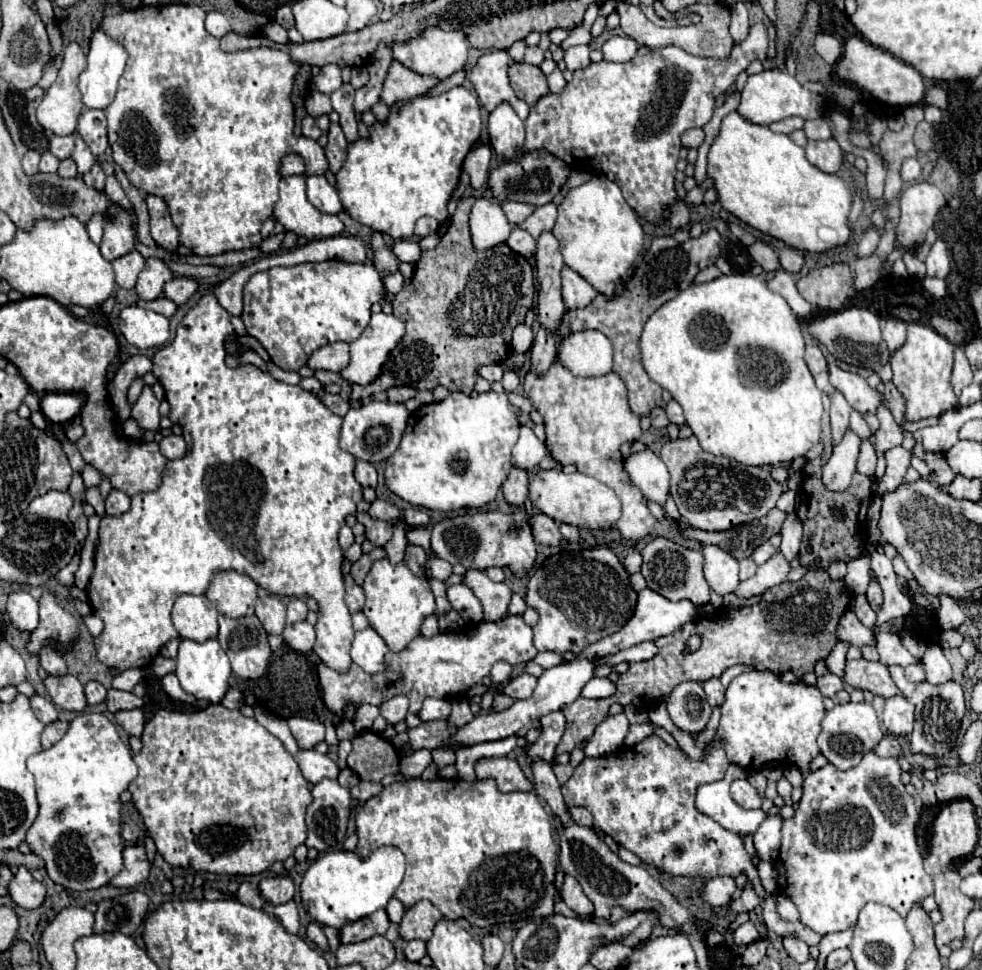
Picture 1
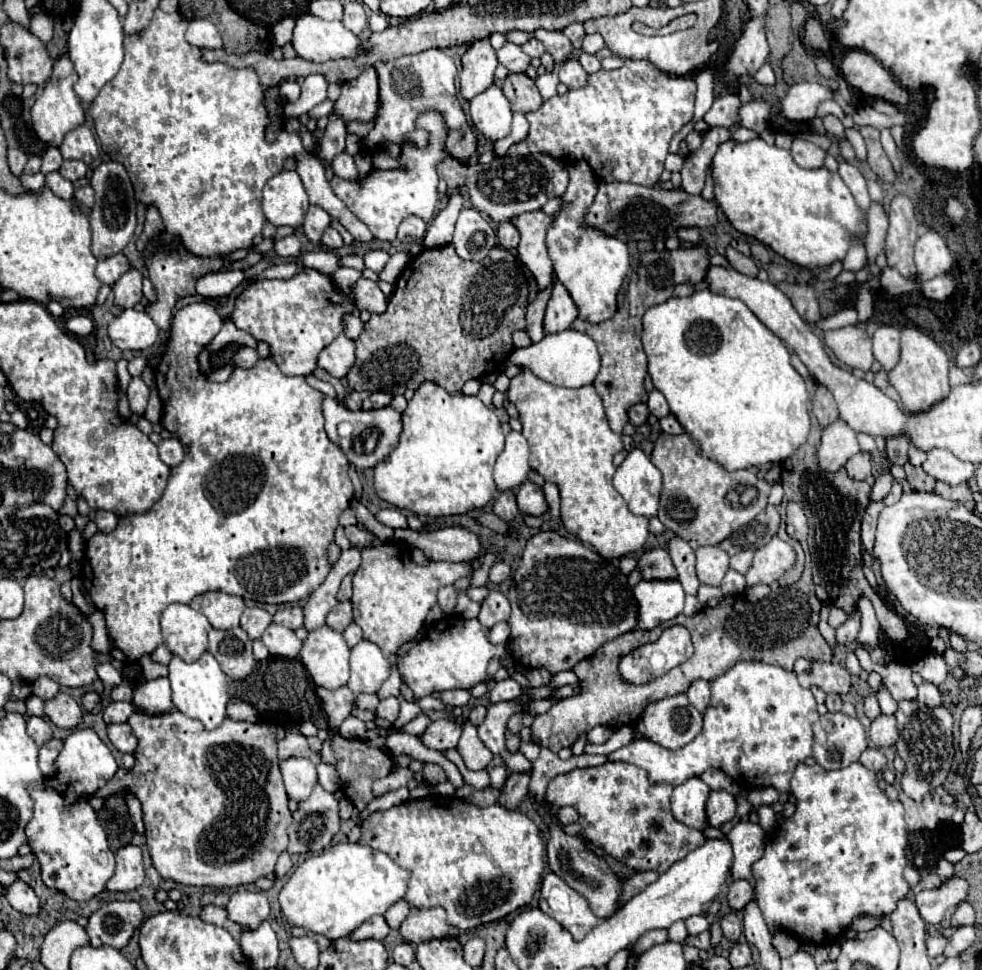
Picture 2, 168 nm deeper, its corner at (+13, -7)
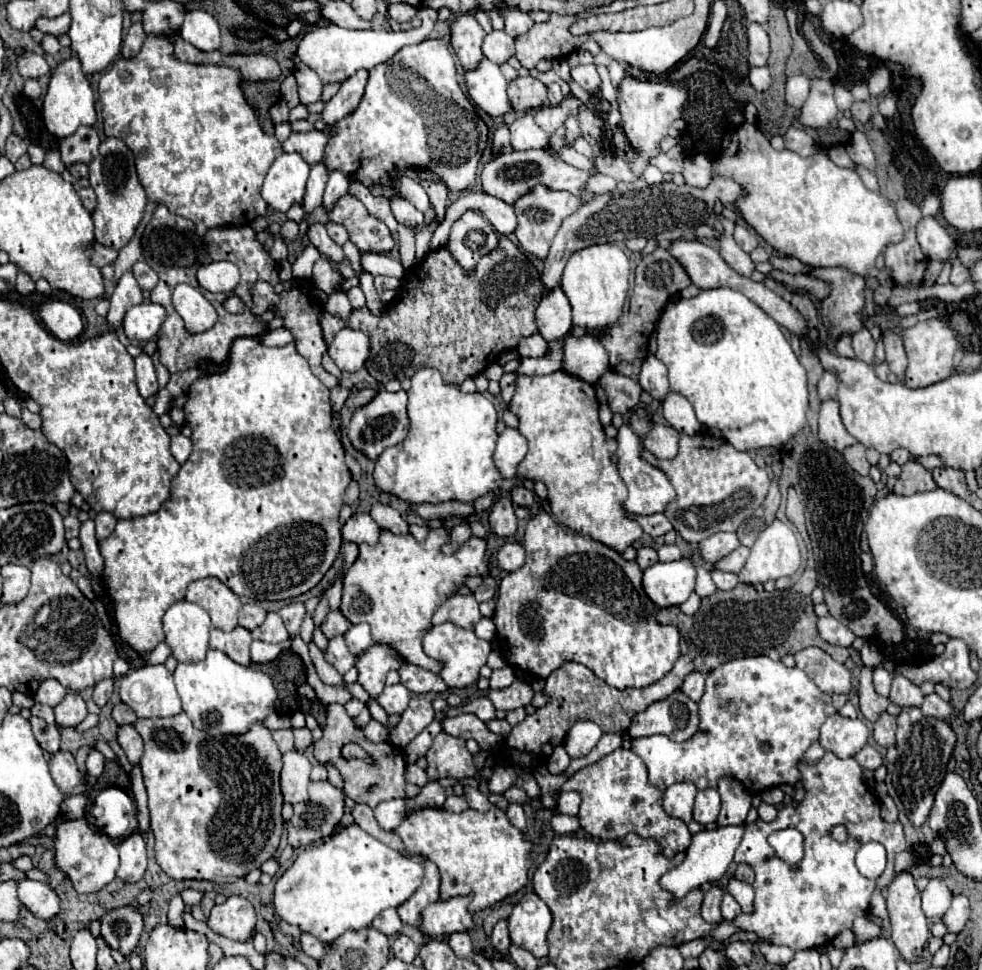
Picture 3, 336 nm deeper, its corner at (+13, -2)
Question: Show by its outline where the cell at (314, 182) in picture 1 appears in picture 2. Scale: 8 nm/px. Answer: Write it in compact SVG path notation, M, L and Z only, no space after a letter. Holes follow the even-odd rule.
M309 207L307 215L305 215L305 223L303 223L303 233L305 237L313 243L313 245L321 245L321 235L323 231L329 227L331 217L327 215L327 211L323 211L321 207Z

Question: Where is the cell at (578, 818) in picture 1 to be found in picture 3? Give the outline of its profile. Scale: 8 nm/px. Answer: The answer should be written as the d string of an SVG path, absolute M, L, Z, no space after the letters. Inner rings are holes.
M563 792L557 800L557 810L561 814L577 816L579 814L579 804L581 804L581 798L579 798L577 792Z

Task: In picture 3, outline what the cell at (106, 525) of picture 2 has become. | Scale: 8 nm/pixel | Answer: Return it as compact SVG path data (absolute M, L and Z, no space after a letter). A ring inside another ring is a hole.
M99 512L99 514L95 516L97 538L99 538L99 540L101 540L101 538L107 538L107 536L113 532L115 524L117 524L117 518L115 518L111 512Z

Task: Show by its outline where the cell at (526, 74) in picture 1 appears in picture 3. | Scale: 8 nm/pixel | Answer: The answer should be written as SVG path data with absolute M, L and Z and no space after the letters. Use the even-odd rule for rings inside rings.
M531 76L525 78L515 78L513 82L509 82L509 100L513 110L517 112L527 112L527 110L535 110L539 106L545 104L547 100L547 88L541 80L535 80Z

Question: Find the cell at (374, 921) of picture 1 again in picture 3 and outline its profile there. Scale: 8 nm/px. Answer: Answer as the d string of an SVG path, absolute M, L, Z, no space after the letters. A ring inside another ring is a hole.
M395 908L383 910L383 914L379 914L379 918L375 918L369 928L375 928L375 930L383 932L385 936L395 936L401 930L401 918L397 916Z

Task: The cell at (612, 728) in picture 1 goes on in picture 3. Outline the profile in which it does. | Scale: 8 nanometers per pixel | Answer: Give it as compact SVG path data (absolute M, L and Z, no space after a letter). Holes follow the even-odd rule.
M583 720L583 722L577 722L577 724L569 730L563 746L565 746L565 750L567 750L567 754L569 754L571 758L575 758L575 756L585 756L587 752L591 752L591 750L595 748L595 744L599 742L601 734L603 734L603 732L601 732L601 728L599 728L595 722Z

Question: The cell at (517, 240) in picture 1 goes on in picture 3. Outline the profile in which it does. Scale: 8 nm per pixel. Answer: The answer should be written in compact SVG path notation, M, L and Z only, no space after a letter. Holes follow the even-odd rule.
M469 192L465 196L461 196L457 202L453 202L447 212L445 212L445 218L443 222L439 224L439 228L435 230L433 234L433 240L431 240L431 246L433 248L439 248L439 246L445 246L447 244L447 236L449 236L449 230L453 226L453 222L465 212L465 210L479 210L485 214L485 218L495 226L495 230L503 236L509 236L515 232L517 228L517 218L515 218L515 212L513 212L513 206L505 204L503 200L499 198L493 198L485 192Z

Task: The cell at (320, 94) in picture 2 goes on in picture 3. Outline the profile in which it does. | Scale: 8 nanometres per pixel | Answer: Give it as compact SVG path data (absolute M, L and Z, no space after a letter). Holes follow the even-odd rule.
M297 56L291 58L295 64L295 78L299 84L299 98L301 104L313 104L317 100L321 100L321 92L323 92L323 82L319 82L319 76L315 74L315 70L311 70L307 64L303 64Z

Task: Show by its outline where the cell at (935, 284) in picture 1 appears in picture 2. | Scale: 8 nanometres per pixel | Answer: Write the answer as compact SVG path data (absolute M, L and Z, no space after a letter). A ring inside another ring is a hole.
M950 273L939 275L935 279L921 283L923 295L933 299L933 301L945 301L953 293L953 289L955 289L955 280Z

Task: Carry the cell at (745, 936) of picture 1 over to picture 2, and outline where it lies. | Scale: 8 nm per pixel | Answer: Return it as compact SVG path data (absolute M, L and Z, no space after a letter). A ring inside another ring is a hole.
M729 913L729 915L725 915L725 917L721 919L721 927L723 927L723 933L725 933L727 939L737 941L739 935L741 935L743 923L741 923L741 917L739 917L737 913Z

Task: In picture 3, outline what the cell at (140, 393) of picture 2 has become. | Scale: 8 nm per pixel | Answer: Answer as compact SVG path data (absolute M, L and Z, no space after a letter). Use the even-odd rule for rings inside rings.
M139 354L135 358L135 382L139 388L139 394L143 398L151 398L157 394L157 376L155 376L155 368L153 368L153 360L151 356Z

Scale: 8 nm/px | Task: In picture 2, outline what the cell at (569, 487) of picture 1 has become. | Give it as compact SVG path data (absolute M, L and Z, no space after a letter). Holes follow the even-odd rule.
M525 481L517 491L517 505L523 515L543 515L547 511L547 501L541 491L541 487L533 485L531 481Z

